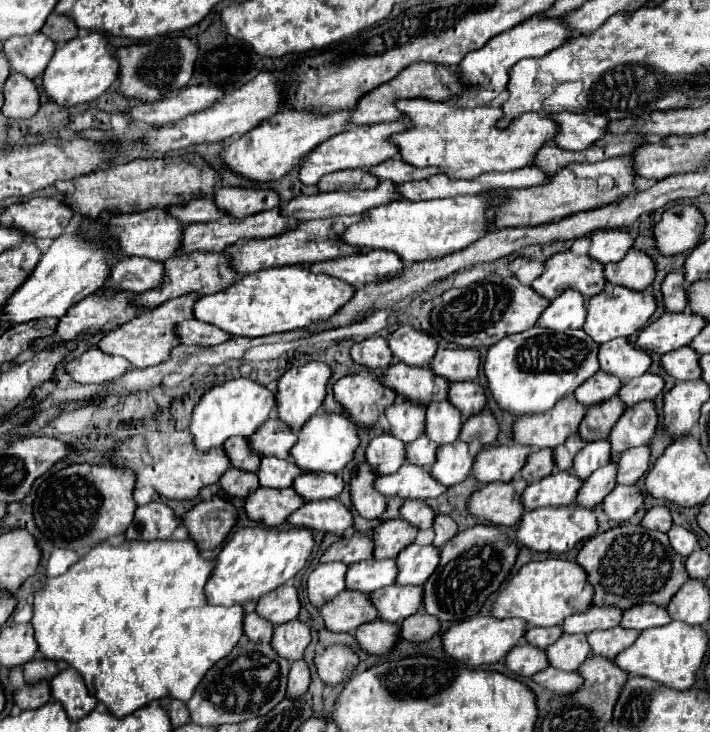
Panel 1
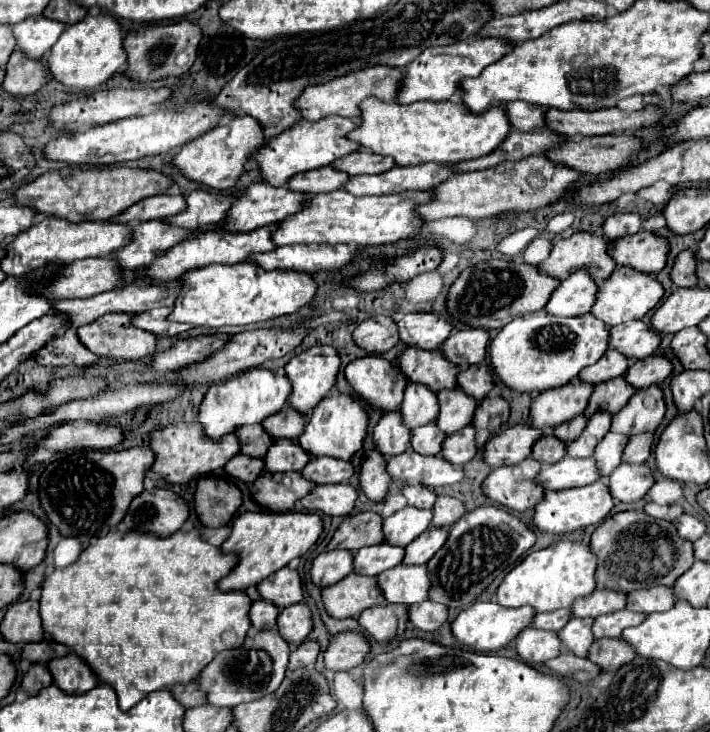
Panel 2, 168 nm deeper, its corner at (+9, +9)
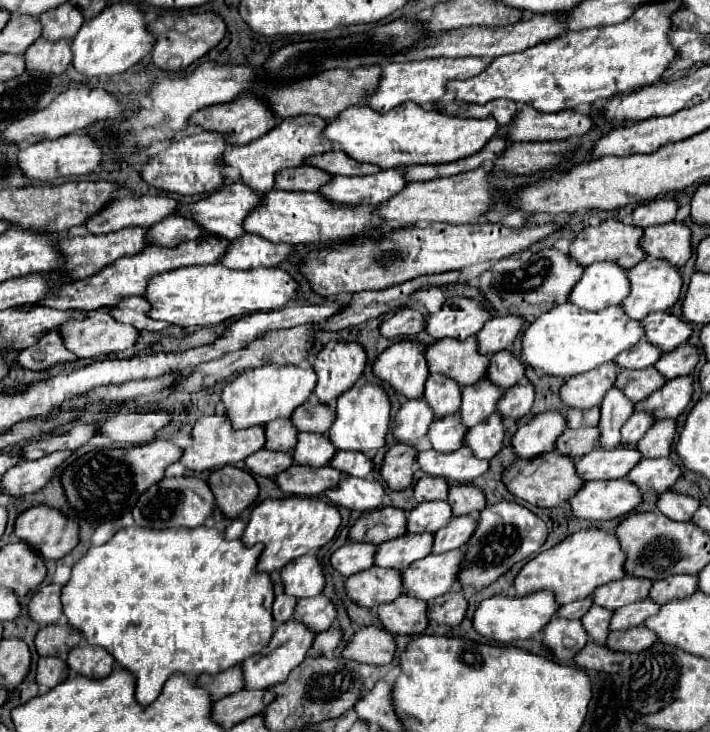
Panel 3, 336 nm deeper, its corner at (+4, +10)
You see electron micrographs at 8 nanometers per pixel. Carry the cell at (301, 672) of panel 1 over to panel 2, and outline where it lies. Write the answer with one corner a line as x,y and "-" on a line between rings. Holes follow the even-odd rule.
306,640
306,642
302,642
296,650
292,650
288,670
298,670
298,668
304,668
304,666
314,664
316,658
318,658
318,654
320,654
320,646
318,646
318,642
314,642
314,640

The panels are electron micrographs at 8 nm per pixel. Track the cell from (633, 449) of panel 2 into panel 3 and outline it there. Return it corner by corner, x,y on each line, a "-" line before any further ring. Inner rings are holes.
673,419
655,421
651,425
651,429
643,435
643,439
637,443
637,451
649,459
667,457
665,453
671,451
673,437
675,437
675,421

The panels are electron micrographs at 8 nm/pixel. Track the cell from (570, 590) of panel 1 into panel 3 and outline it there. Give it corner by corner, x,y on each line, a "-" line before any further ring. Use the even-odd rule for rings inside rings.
583,529
569,535
559,545
539,553
535,559
527,561
519,575
515,577
515,597
525,597
535,591
555,593
557,605
565,605
571,601
579,601
589,597
597,587
607,585
615,579
623,579
623,561
625,553
619,547
619,541
613,533
599,529

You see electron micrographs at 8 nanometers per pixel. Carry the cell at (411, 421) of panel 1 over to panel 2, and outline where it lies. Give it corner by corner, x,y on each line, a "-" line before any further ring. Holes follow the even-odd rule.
410,382
404,392
404,402
400,406
402,418
406,426
416,428
438,418
438,398
436,392
430,390
426,384

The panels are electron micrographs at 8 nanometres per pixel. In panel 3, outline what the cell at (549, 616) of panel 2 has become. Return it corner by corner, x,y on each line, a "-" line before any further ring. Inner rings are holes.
591,597
581,599
581,601
573,601
573,603
567,603
567,605
561,605
557,609
557,617
563,617
563,619
581,619
589,611
591,605
593,605

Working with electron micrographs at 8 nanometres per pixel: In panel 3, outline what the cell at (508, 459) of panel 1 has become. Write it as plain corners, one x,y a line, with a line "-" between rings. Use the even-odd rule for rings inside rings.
545,411
535,415
527,425
519,427
511,439
513,453
519,459
539,457
553,451
557,437
565,431
565,417
559,411

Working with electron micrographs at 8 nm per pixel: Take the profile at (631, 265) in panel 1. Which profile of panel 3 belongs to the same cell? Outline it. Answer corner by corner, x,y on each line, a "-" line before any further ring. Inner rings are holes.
665,223
647,227
639,241
641,249
655,259
665,259
675,267
683,267
691,257
691,231
683,223

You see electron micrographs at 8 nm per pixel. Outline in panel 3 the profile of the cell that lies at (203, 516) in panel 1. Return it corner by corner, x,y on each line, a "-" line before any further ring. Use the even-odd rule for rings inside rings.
237,467
213,469
209,475
209,489
215,495
217,509
229,517
239,517
255,499
257,483
249,471

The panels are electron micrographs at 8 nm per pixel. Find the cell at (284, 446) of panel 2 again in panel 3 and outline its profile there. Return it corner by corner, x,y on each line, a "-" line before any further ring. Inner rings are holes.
299,433
297,445
291,451
291,457
297,465
309,467
323,467
333,457
331,445
327,445
327,435
319,433

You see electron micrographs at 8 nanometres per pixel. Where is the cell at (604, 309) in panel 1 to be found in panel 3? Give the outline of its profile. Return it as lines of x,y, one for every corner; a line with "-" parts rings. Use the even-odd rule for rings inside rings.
643,259
641,263
637,263
635,267
631,267
627,271
627,279
631,281
631,293
623,299
621,307
625,311
627,317
631,319
643,319
649,313
655,311
667,311
669,307
673,307
681,295
681,275
679,271
661,259

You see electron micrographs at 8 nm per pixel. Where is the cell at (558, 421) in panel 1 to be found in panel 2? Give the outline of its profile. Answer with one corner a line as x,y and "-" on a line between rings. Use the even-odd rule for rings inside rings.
574,378
566,386
544,390
538,394
530,408
530,424
542,430
552,430
562,422
568,422
582,414
588,406
588,398
594,390
594,384

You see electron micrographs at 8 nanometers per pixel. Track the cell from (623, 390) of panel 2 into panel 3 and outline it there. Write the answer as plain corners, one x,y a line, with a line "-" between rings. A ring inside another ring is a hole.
653,367
647,369
637,369
637,371
629,371
629,369
619,369
617,379
615,379
615,389
623,391
623,395
631,401
643,401
645,397
649,397
655,389
659,389
665,383
663,377
659,377
659,373

